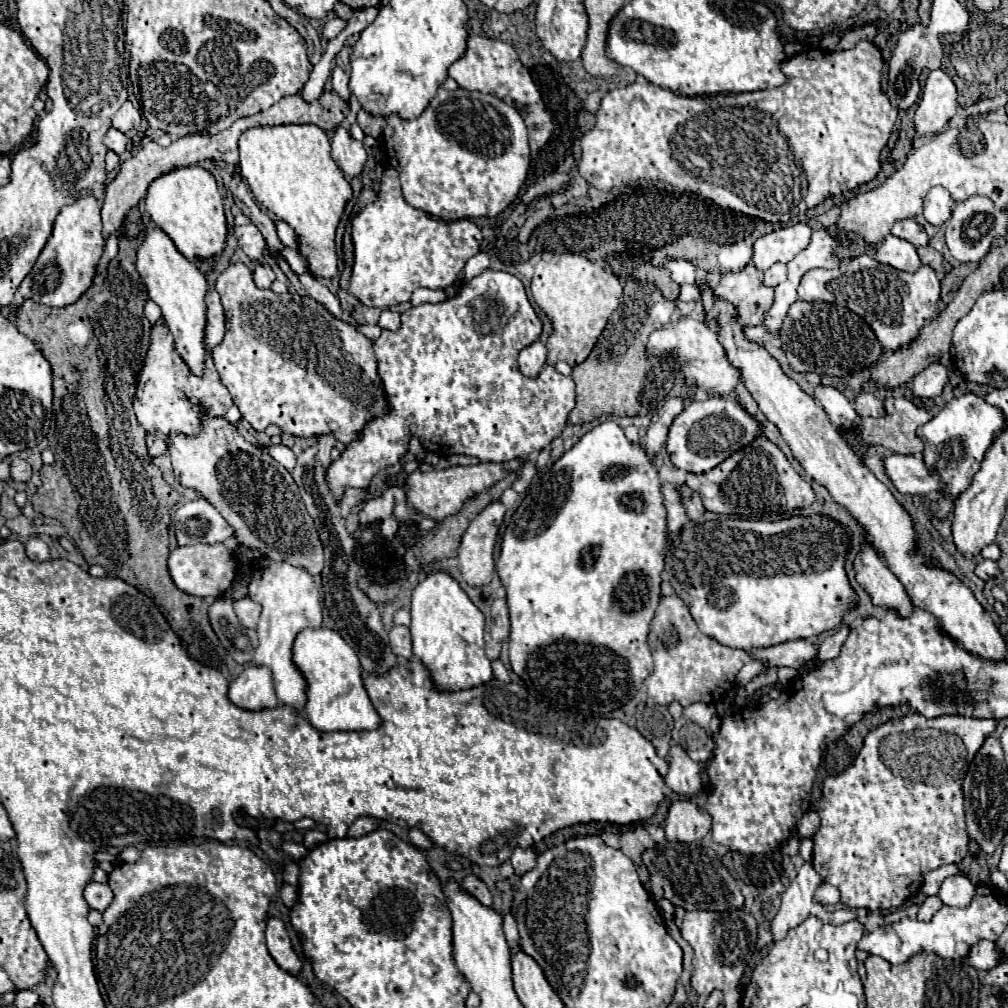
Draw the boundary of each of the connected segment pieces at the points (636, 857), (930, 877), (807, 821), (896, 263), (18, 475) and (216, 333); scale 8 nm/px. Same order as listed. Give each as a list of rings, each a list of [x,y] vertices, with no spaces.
[[[636,827],[636,829],[630,829],[620,835],[620,851],[634,861],[642,883],[648,881],[648,869],[642,863],[642,853],[652,845],[654,845],[654,841],[650,839],[650,835],[644,827]]]
[[[944,865],[944,867],[938,867],[938,869],[930,871],[930,873],[924,877],[922,893],[924,893],[924,895],[938,895],[940,883],[942,883],[946,877],[954,877],[954,875],[964,875],[964,873],[962,873],[956,865]]]
[[[808,811],[808,813],[800,819],[800,823],[798,823],[798,833],[800,833],[802,837],[812,837],[812,835],[816,833],[818,825],[820,825],[818,813],[816,813],[816,811]]]
[[[888,235],[884,239],[884,243],[876,249],[874,259],[878,263],[886,263],[886,265],[906,271],[906,273],[914,273],[922,265],[918,259],[916,247],[900,237],[894,237],[894,235]]]
[[[14,459],[12,463],[10,463],[10,477],[14,479],[14,481],[24,481],[24,483],[28,483],[30,481],[30,475],[32,475],[32,469],[30,469],[30,463],[28,461],[24,461],[24,459]]]
[[[216,291],[206,293],[206,329],[204,329],[204,343],[208,347],[216,347],[226,331],[224,323],[224,309],[220,303],[220,295]]]

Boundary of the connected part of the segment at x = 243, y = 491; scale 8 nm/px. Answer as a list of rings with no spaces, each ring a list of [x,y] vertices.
[[[208,417],[196,437],[168,437],[168,453],[176,481],[198,491],[210,501],[234,529],[238,545],[244,545],[272,561],[304,567],[312,577],[322,573],[324,555],[314,521],[308,515],[292,475],[272,457],[262,455],[224,417]]]

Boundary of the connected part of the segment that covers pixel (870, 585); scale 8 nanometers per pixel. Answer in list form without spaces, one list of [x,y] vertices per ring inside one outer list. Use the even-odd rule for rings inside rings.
[[[866,547],[854,561],[858,583],[870,593],[876,607],[886,607],[896,611],[900,617],[908,617],[914,609],[908,593],[904,591],[898,577],[888,569],[874,547]]]

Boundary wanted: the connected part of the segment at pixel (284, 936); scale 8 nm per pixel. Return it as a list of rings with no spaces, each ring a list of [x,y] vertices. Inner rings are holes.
[[[268,919],[266,925],[266,947],[272,955],[272,959],[290,975],[300,975],[302,961],[296,955],[292,941],[288,937],[288,931],[282,923],[282,919]]]

